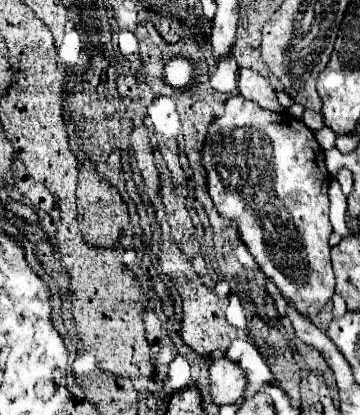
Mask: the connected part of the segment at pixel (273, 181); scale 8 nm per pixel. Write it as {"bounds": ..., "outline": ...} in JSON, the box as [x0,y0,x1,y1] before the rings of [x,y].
{"bounds":[202,95,334,319],"outline":[[[242,95],[230,97],[224,103],[224,109],[224,115],[216,117],[208,127],[202,147],[206,191],[218,213],[238,225],[240,239],[258,263],[266,281],[274,283],[300,315],[314,319],[334,295],[334,275],[328,259],[328,237],[332,233],[328,219],[330,173],[324,165],[324,151],[314,133],[288,113],[266,111]]]}

